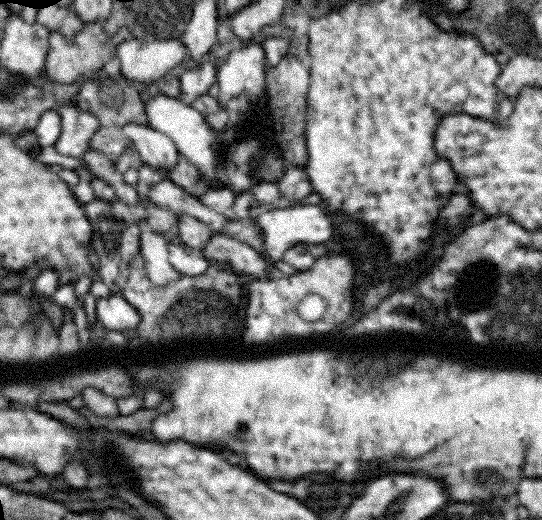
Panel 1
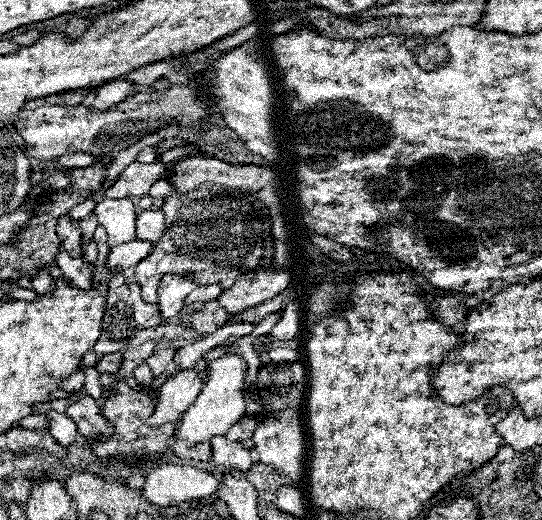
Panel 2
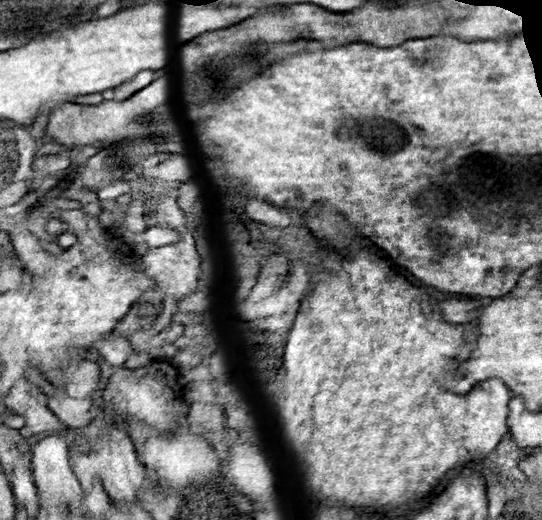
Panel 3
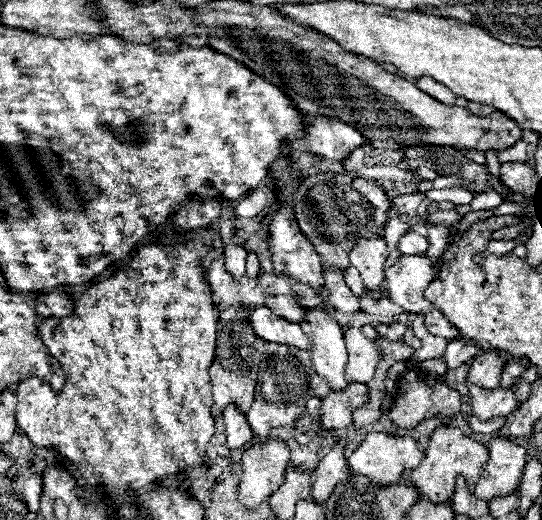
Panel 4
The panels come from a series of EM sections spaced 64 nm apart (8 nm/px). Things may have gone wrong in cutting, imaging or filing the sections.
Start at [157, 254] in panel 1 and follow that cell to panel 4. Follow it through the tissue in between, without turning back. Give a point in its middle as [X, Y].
[366, 256]

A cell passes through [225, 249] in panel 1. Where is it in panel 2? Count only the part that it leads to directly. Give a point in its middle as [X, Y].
[256, 286]

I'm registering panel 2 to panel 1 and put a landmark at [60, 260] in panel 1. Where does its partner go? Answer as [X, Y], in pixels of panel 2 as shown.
[66, 306]

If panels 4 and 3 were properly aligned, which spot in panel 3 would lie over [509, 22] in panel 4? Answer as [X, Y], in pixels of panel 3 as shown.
[63, 15]

